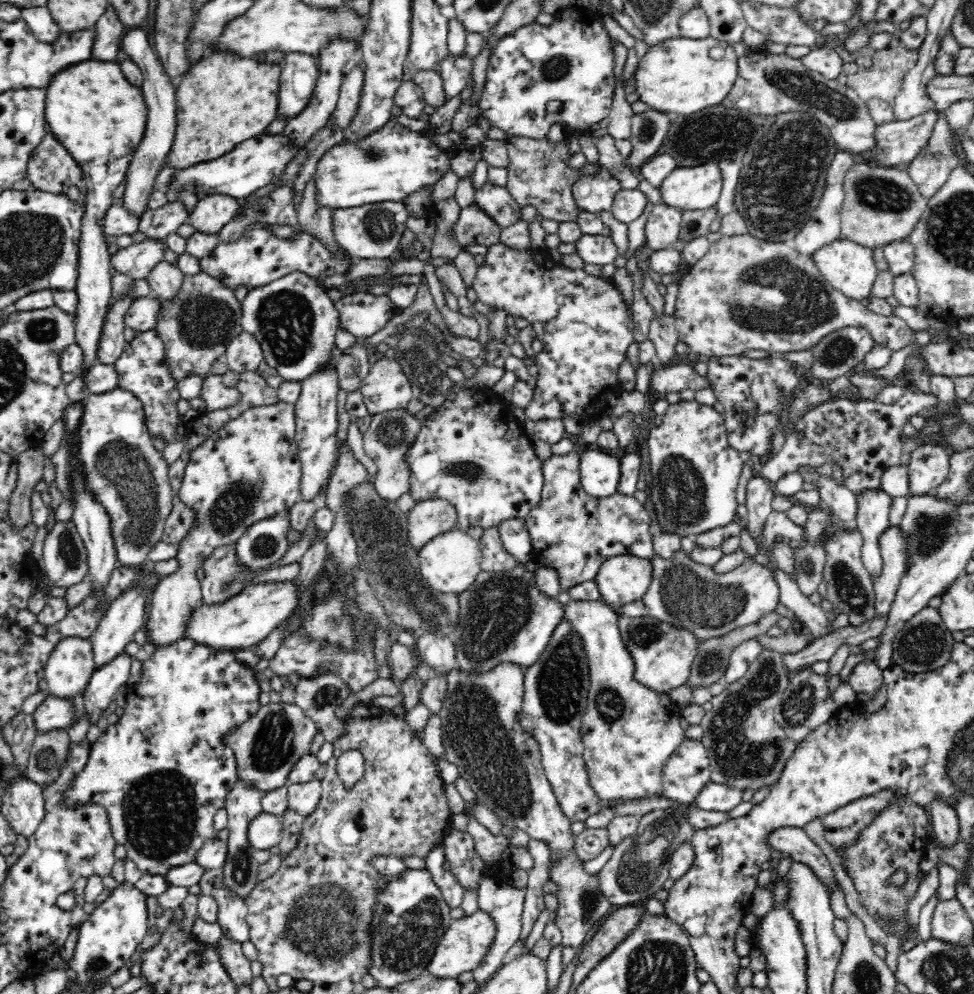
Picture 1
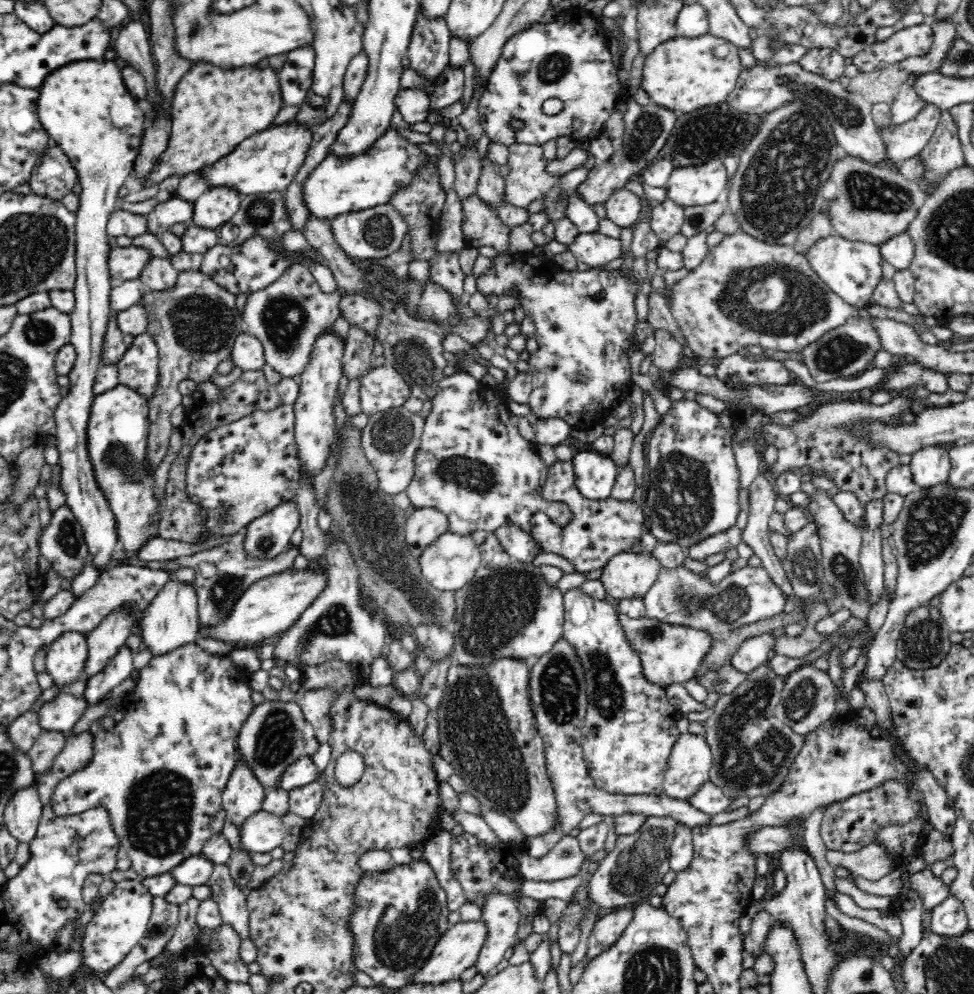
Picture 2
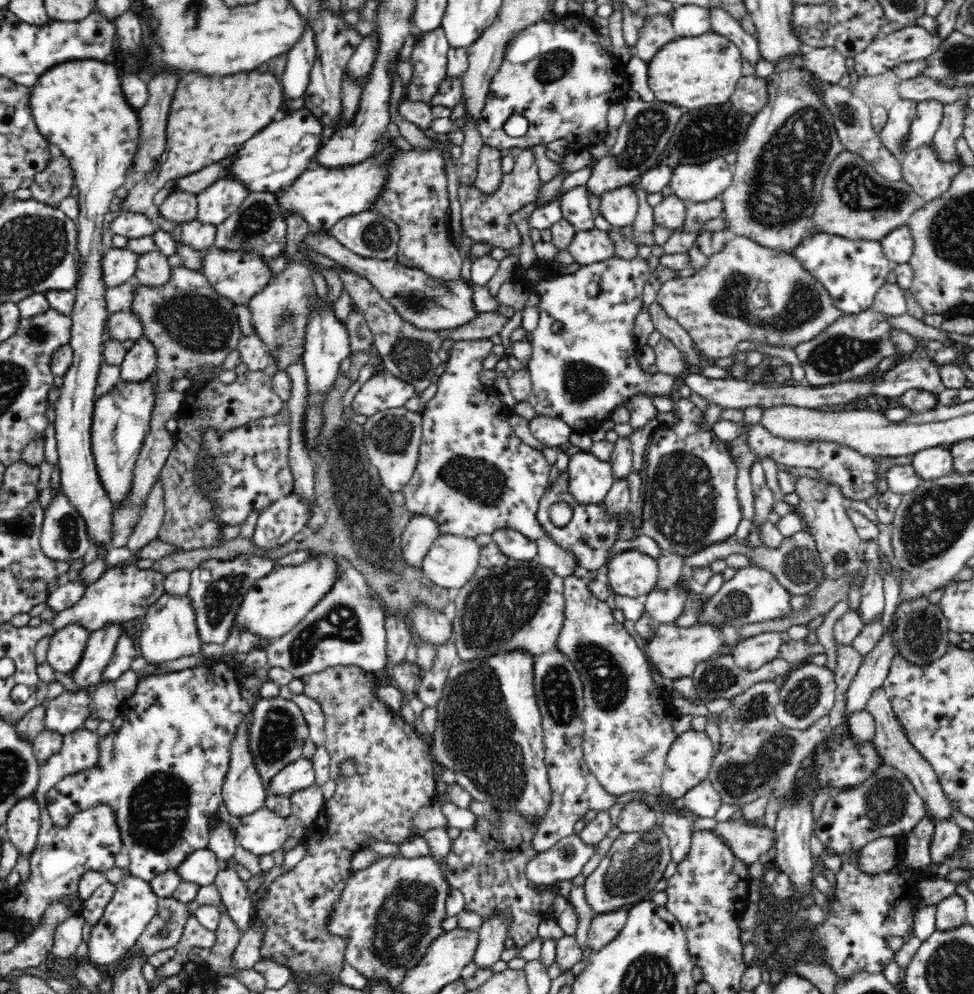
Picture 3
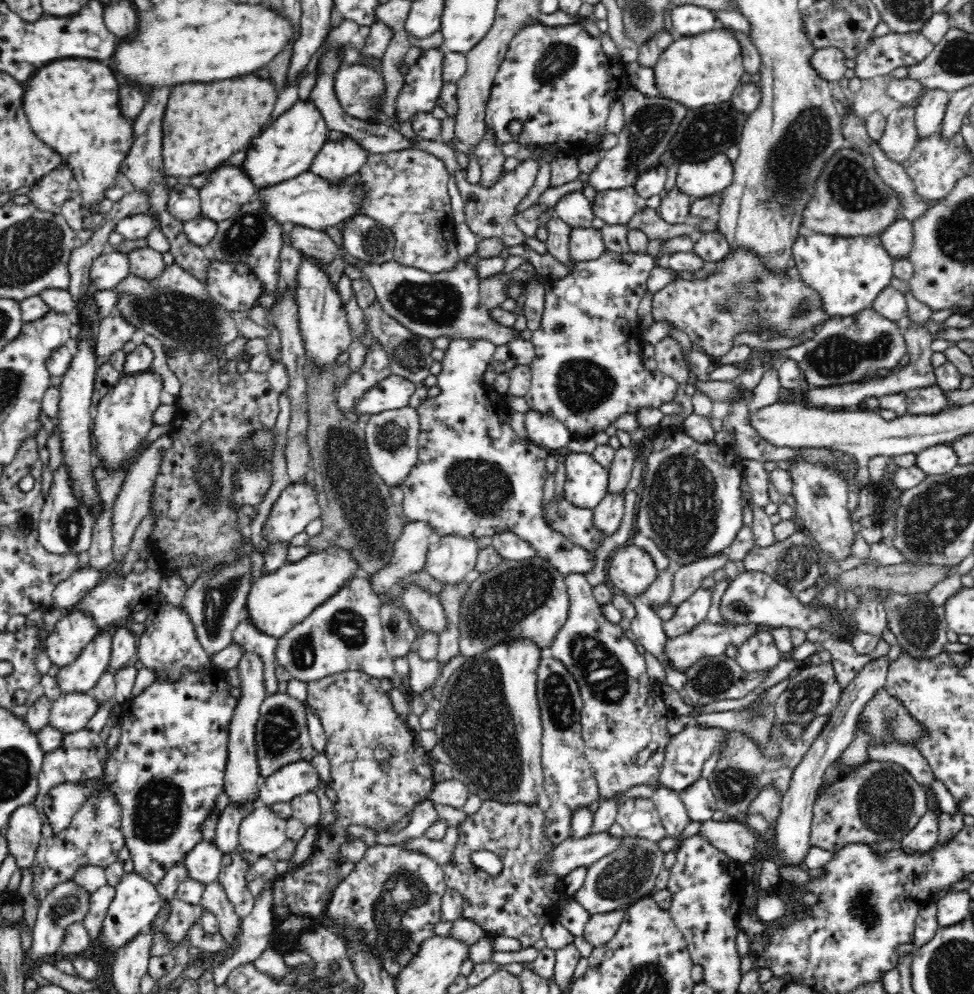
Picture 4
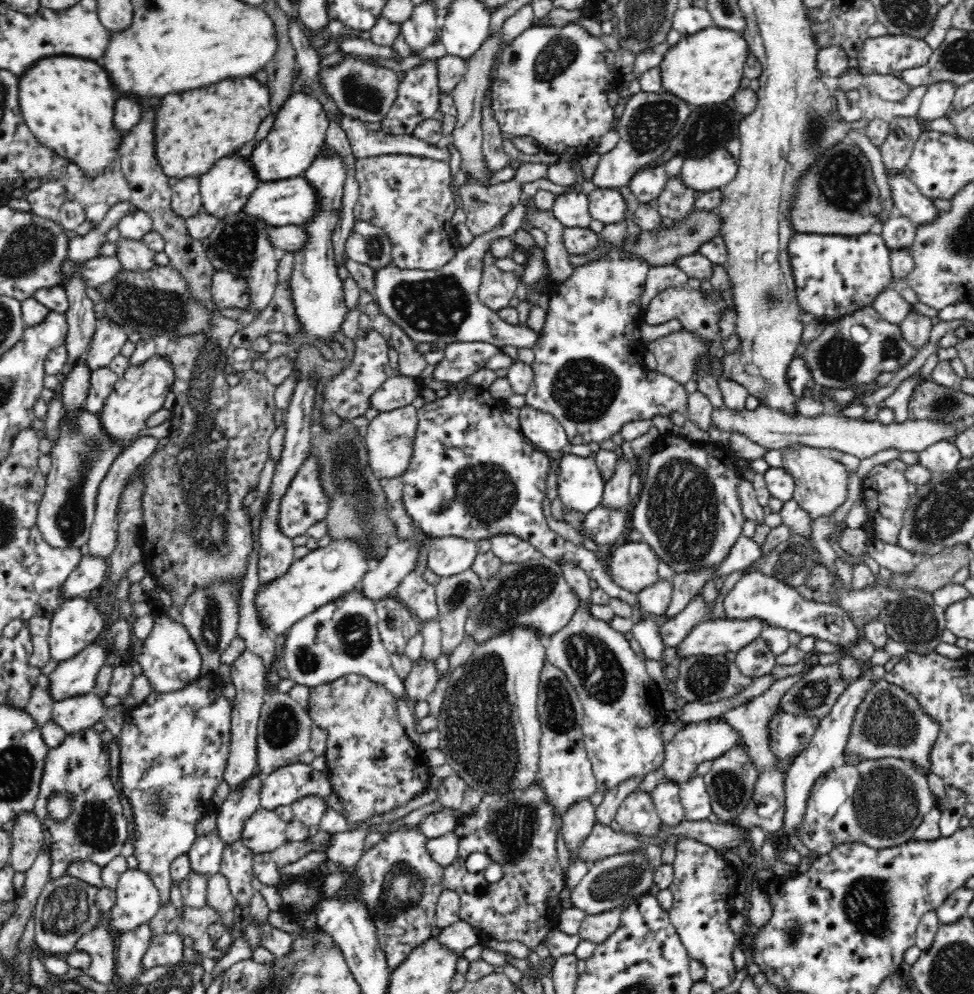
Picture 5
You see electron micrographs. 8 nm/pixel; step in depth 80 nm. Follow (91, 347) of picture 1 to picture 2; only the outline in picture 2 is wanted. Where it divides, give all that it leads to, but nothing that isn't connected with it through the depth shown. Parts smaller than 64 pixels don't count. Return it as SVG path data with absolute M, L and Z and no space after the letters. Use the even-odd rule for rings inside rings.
M107 59L77 61L48 74L44 78L44 82L38 87L36 109L38 109L40 126L46 130L49 138L57 142L62 151L68 155L72 167L76 169L76 176L82 190L79 196L79 209L75 212L75 261L77 270L77 279L73 288L75 306L69 314L71 320L70 344L76 349L76 360L74 360L72 370L67 374L67 393L62 396L55 413L56 431L54 435L60 456L61 491L65 494L65 502L82 527L82 533L88 544L90 554L94 556L93 565L98 570L106 571L110 566L113 566L110 556L118 549L120 539L117 537L116 515L113 514L109 500L105 499L104 493L96 483L94 465L92 465L92 459L90 459L88 453L88 424L92 401L96 396L93 391L94 381L97 370L102 364L103 340L108 321L112 316L110 290L114 286L114 282L110 280L110 273L108 272L108 254L111 248L108 245L107 222L110 215L115 211L114 205L118 201L118 192L122 188L124 180L130 174L130 170L135 166L146 126L144 114L138 106L138 101L130 96L128 90L126 90L120 68L114 61Z

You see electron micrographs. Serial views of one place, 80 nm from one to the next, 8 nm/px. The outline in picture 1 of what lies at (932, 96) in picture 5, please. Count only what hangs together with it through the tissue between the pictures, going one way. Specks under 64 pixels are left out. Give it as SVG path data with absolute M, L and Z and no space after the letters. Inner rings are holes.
M934 109L926 110L918 116L905 121L892 121L886 124L877 125L875 128L876 148L869 160L873 164L884 167L904 167L911 163L917 154L927 145L931 137L935 122L940 113Z

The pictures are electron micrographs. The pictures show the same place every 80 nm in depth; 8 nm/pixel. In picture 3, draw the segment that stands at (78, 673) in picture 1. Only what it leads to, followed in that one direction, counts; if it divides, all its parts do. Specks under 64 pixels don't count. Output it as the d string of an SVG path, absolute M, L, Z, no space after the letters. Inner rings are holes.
M77 622L56 627L51 634L46 662L58 672L68 675L80 662L91 631Z

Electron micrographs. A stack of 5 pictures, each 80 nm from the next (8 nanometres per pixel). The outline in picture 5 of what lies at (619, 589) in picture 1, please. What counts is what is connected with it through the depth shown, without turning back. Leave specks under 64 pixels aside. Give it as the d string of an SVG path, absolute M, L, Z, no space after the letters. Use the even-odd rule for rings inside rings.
M626 538L610 552L608 560L610 578L630 593L637 594L659 580L659 558L646 542Z

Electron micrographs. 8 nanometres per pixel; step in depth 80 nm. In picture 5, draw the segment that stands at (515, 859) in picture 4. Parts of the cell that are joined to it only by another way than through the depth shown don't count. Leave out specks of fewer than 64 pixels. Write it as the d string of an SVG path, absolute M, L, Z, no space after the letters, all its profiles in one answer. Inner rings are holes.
M539 782L508 792L484 792L474 812L460 813L458 825L453 830L459 842L457 858L450 867L444 867L443 870L443 888L456 892L460 898L459 921L474 926L482 938L499 942L518 941L528 947L530 952L545 944L548 934L557 929L558 920L555 919L554 910L560 907L560 892L565 883L556 853L556 839L562 818L546 796ZM472 852L487 854L490 859L498 862L504 874L502 878L490 884L485 880L483 872L469 874L465 862Z

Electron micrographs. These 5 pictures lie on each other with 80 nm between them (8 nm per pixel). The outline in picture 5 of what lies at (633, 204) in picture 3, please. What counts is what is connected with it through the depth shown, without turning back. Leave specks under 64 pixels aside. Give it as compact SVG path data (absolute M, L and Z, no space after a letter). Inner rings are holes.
M597 188L586 194L590 216L604 224L624 220L626 204L617 189Z

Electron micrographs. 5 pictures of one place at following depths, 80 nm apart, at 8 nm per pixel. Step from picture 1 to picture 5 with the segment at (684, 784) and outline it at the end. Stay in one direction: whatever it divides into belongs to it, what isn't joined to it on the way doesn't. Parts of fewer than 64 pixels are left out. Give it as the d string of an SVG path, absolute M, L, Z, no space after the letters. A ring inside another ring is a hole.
M710 718L697 723L685 724L681 729L674 734L674 736L665 744L665 757L662 765L664 770L664 776L676 781L676 784L680 785L686 780L690 780L690 776L696 775L696 766L706 762L706 760L713 761L719 756L726 754L734 747L742 747L746 749L745 740L743 740L742 734L740 734L735 728L732 728L723 718Z

